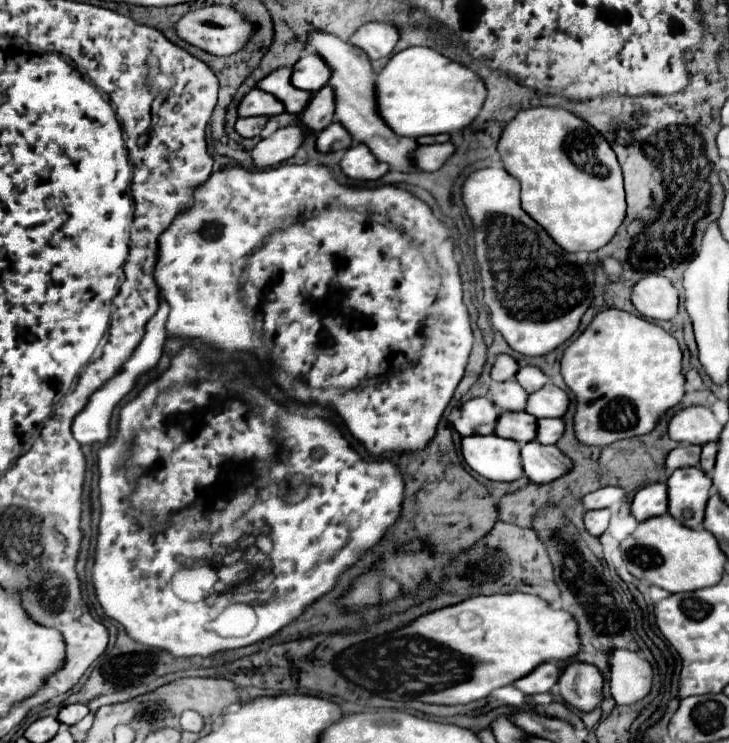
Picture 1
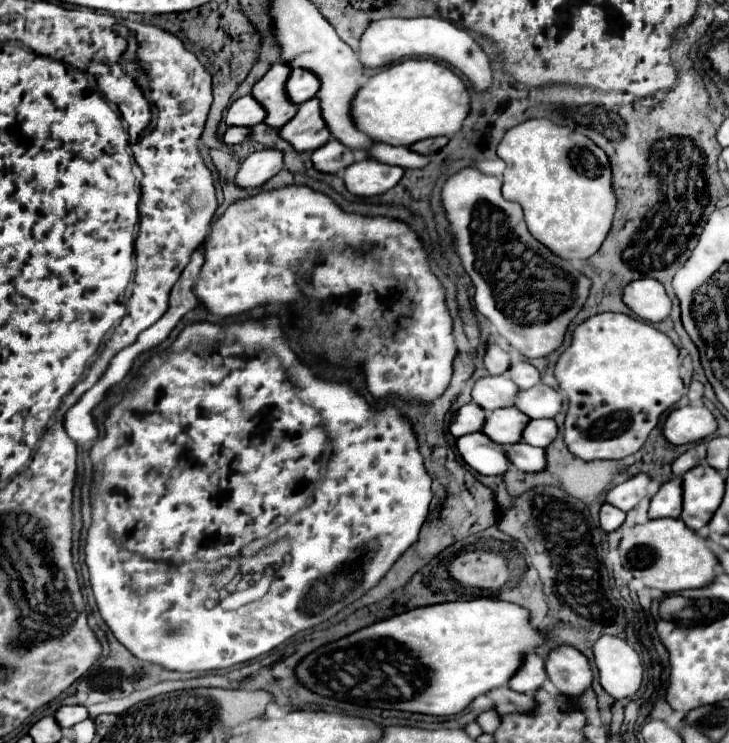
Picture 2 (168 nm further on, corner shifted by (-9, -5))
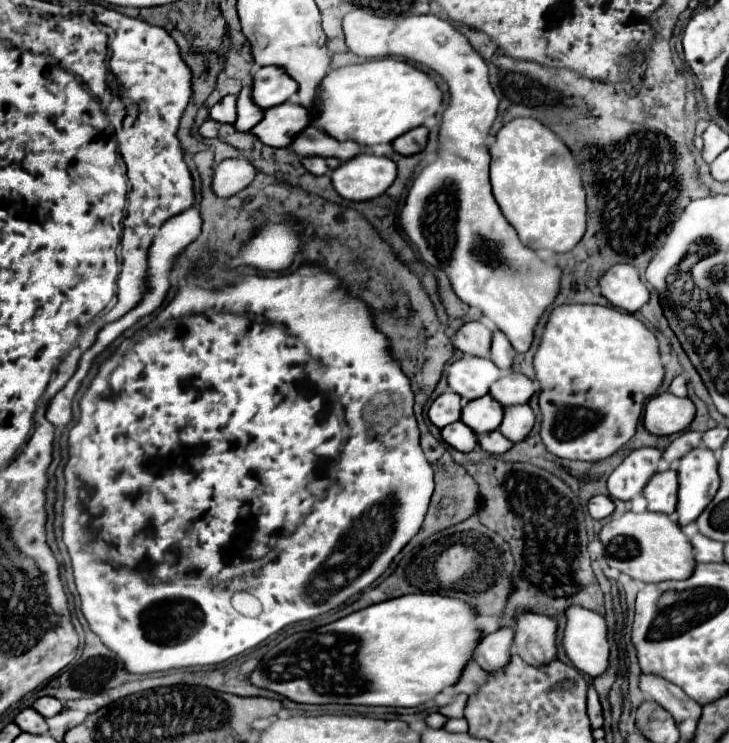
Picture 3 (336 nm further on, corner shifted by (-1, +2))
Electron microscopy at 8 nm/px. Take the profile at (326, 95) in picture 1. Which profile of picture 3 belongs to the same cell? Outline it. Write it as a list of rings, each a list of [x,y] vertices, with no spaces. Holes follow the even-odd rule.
[[[284,102],[280,106],[268,108],[264,112],[264,120],[258,122],[250,132],[258,136],[264,144],[274,148],[288,148],[292,138],[300,134],[300,130],[308,128],[312,122],[312,114],[300,104]]]

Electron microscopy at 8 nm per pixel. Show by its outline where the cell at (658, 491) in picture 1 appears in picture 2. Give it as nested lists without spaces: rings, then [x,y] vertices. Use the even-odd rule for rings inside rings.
[[[670,479],[664,483],[650,501],[650,519],[672,517],[678,519],[682,513],[682,479]]]

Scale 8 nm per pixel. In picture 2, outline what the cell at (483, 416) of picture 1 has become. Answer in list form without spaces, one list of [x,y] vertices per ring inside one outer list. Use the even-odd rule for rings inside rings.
[[[468,403],[464,407],[460,407],[454,417],[452,417],[452,423],[450,423],[450,433],[454,437],[462,437],[464,433],[472,433],[472,431],[480,431],[482,429],[482,423],[484,423],[484,417],[486,413],[476,407],[474,403]]]

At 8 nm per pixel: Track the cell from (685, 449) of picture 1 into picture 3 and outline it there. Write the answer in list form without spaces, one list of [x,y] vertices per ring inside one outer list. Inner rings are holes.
[[[684,432],[682,436],[678,436],[664,452],[664,460],[666,462],[674,462],[680,460],[684,454],[688,454],[694,448],[702,446],[702,434],[700,432]]]

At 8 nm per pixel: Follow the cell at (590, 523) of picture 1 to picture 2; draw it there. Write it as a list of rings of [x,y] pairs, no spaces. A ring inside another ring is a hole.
[[[604,503],[602,509],[600,509],[600,525],[602,525],[602,529],[604,529],[606,533],[618,529],[618,527],[624,523],[624,517],[626,517],[626,513],[620,511],[620,509],[616,509],[616,507],[610,505],[610,503]]]

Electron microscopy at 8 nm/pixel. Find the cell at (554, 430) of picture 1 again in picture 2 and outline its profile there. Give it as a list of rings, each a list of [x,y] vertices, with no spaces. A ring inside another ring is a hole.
[[[532,419],[522,431],[522,441],[532,447],[546,447],[558,433],[554,419]]]

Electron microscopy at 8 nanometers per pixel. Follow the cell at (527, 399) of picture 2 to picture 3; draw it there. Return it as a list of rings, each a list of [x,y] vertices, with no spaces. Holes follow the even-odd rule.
[[[512,372],[492,384],[490,396],[496,398],[502,406],[516,406],[516,404],[528,404],[534,392],[536,386],[528,376]]]

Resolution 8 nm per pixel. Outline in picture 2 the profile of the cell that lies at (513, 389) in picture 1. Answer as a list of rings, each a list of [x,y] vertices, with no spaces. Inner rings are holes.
[[[486,375],[478,379],[472,387],[472,401],[484,409],[484,413],[490,413],[492,409],[510,407],[514,405],[518,393],[518,385],[506,375]]]

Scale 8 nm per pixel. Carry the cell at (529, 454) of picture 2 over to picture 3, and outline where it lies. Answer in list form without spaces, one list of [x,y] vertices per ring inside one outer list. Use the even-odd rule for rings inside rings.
[[[494,430],[492,434],[486,434],[486,436],[480,436],[478,438],[478,444],[486,450],[486,452],[490,452],[490,454],[504,454],[504,452],[508,452],[514,444],[508,440],[508,438],[504,438],[504,434],[500,434],[498,430]]]

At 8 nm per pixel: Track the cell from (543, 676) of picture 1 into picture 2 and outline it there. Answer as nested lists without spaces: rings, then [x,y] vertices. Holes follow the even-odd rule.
[[[526,653],[518,671],[510,677],[508,687],[518,693],[532,693],[536,691],[546,679],[544,673],[544,659],[538,653]]]

